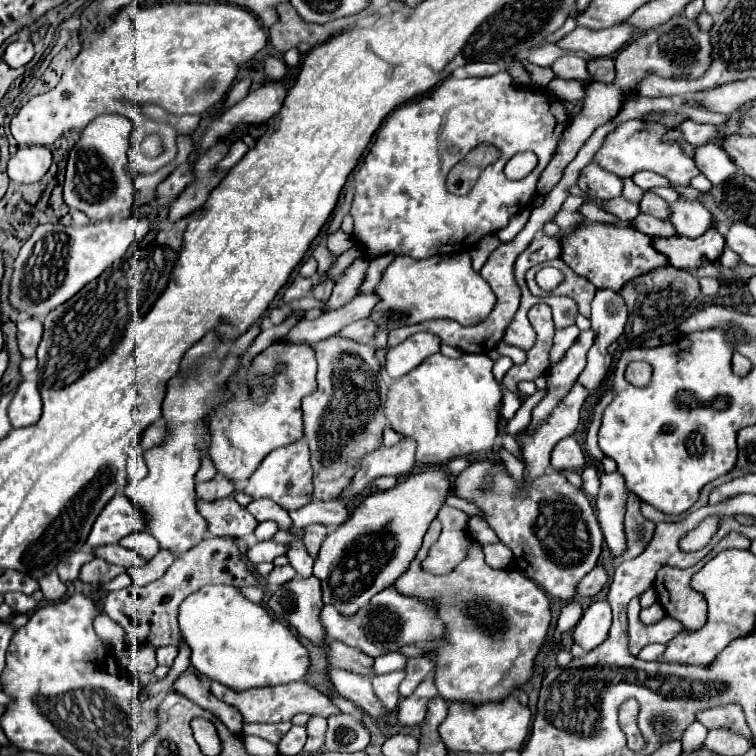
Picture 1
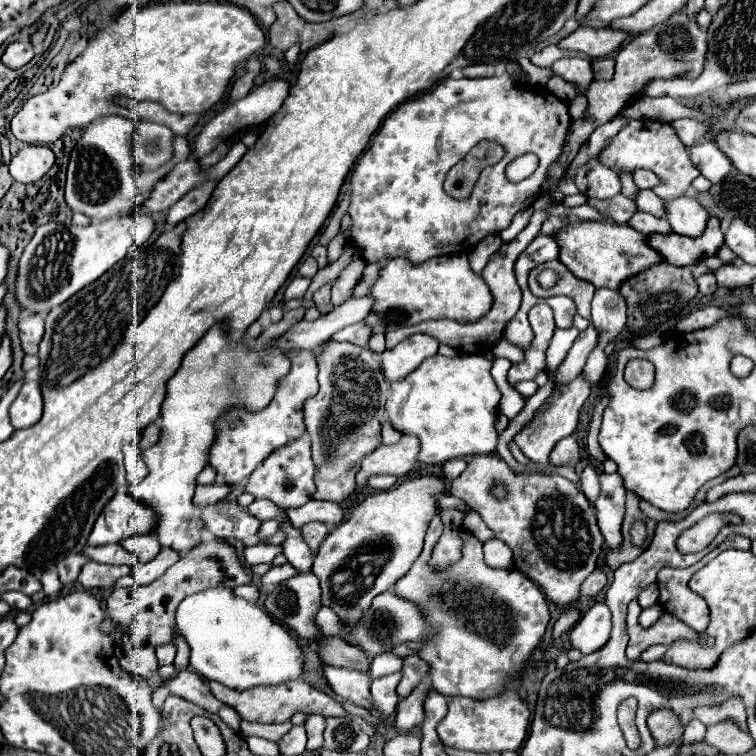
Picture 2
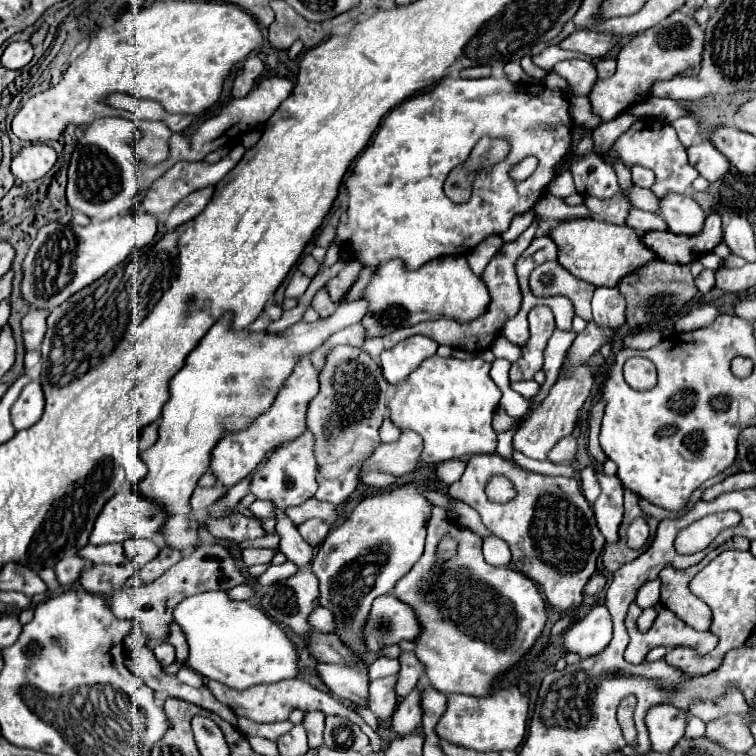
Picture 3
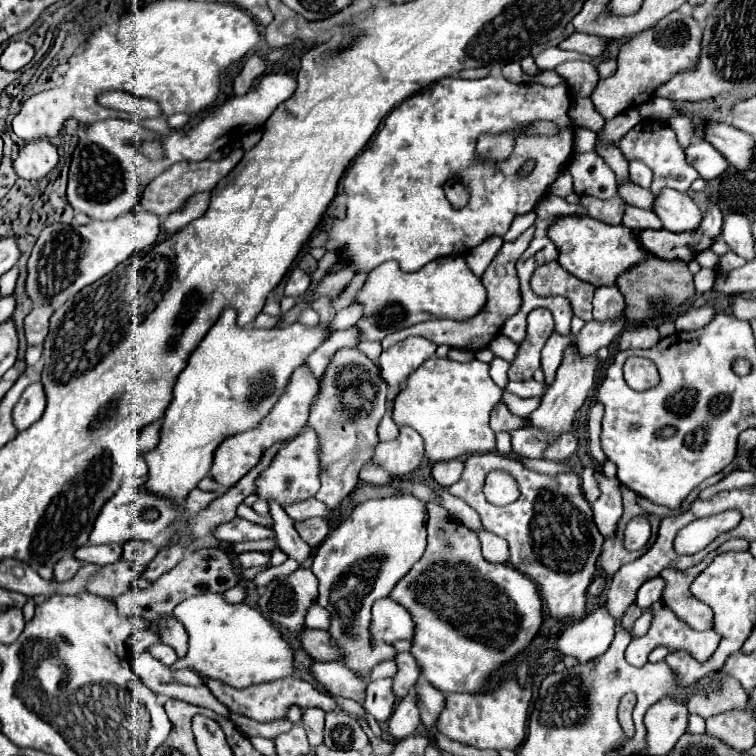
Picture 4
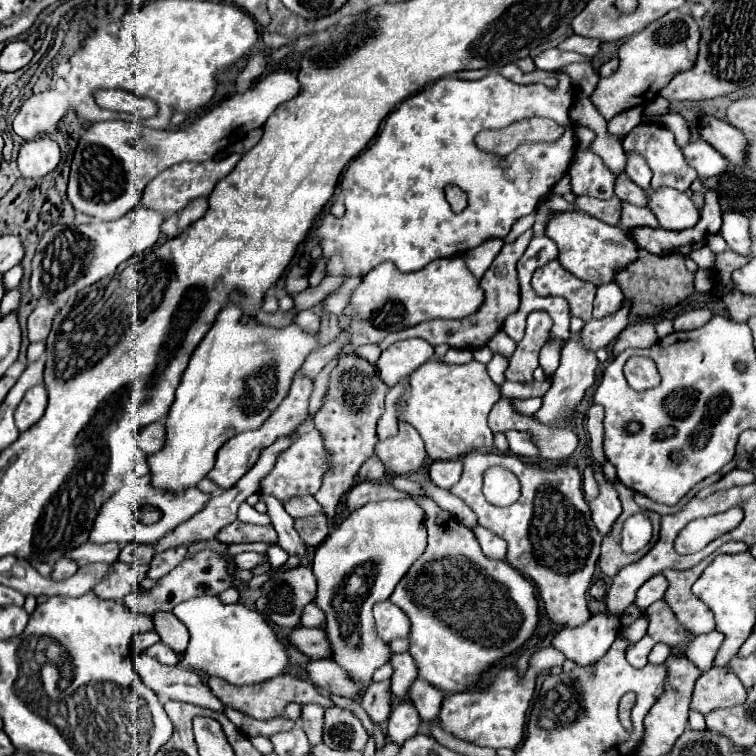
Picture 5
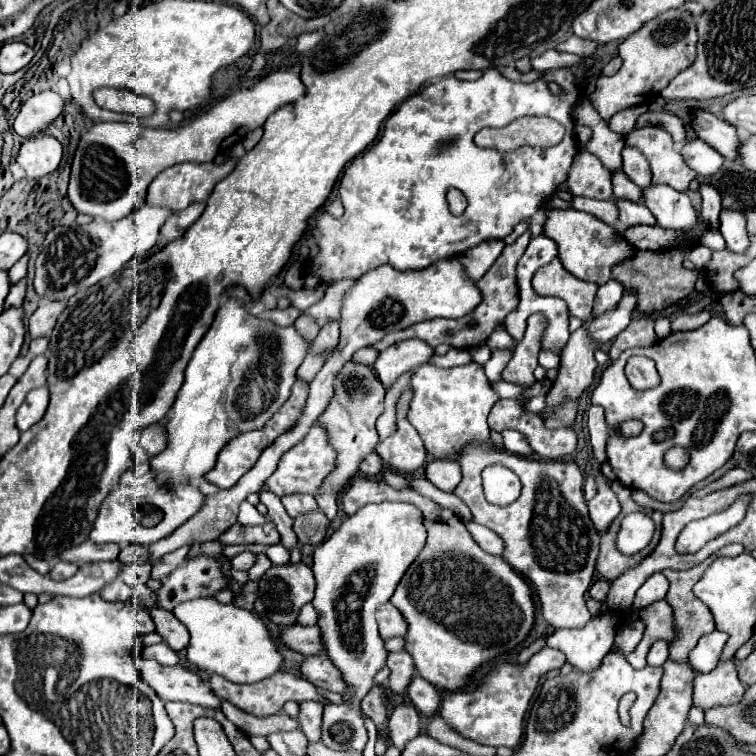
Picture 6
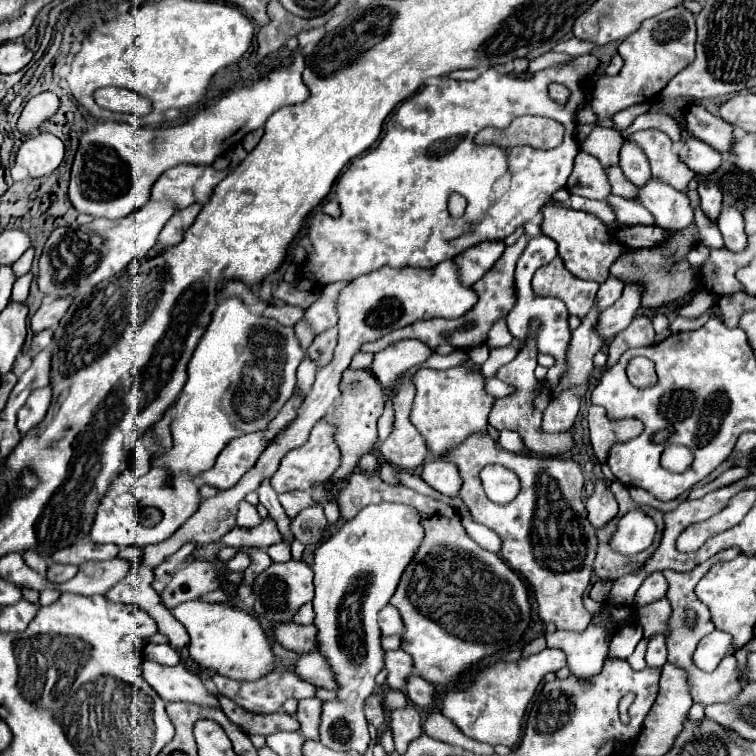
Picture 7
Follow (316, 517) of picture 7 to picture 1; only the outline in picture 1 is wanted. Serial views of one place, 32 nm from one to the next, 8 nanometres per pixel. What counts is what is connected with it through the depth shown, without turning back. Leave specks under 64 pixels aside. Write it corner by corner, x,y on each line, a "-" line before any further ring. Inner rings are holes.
312,524
312,526
306,530
302,542
304,542
304,546
306,546
306,550
308,550
308,554
310,554
312,558
318,556
320,544
322,544
322,540
326,538
326,534
328,534
328,528
322,526
322,524

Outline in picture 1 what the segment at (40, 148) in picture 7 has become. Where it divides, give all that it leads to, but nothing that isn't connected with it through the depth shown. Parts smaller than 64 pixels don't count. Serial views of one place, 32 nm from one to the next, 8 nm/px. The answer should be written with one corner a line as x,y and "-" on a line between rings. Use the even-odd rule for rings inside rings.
22,146
8,160
6,172
16,184
32,184
38,182
50,168
52,154
44,146

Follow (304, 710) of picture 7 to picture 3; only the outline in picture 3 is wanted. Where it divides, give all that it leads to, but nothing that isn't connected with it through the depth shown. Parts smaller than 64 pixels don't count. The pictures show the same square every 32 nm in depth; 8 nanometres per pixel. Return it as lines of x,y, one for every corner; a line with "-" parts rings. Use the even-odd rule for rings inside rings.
306,712
302,726
308,732
308,746
320,748
322,746
322,730
324,730
324,716
320,712

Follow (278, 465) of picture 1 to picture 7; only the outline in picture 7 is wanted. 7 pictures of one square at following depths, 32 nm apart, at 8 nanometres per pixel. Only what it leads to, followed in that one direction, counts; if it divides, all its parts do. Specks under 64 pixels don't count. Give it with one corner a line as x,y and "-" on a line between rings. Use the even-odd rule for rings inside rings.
320,420
320,422
312,428
312,432
310,432
306,444
302,444
302,446
298,446
298,448
290,450
290,452
282,458
278,470
276,470
276,472
272,474
272,478
270,478
270,486
276,490
276,494
284,494
284,492
292,492
292,490
312,492
312,488
314,488
316,484
328,480
328,478
332,476
332,472
338,468
338,462
340,462
340,450
336,448
330,430
332,430
330,424

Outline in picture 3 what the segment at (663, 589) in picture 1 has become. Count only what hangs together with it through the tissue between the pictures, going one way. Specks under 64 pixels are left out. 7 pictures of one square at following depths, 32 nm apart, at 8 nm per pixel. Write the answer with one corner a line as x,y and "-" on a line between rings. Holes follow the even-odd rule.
706,560
706,562
698,562
696,566
690,566
690,568
684,568
684,570
664,568
664,570
658,574
658,578
660,578
660,582
662,582
660,604
664,604
668,610
672,610
682,622
686,622
686,624
692,626
694,630
702,630
702,632
708,630
708,624
710,624
710,620
712,620
712,612
710,612
710,608
708,608
708,604
706,604
704,600
700,600
698,596
694,596
694,594
690,592
688,582
690,582
690,580
694,578
694,574
700,572
708,562
710,562
710,560

